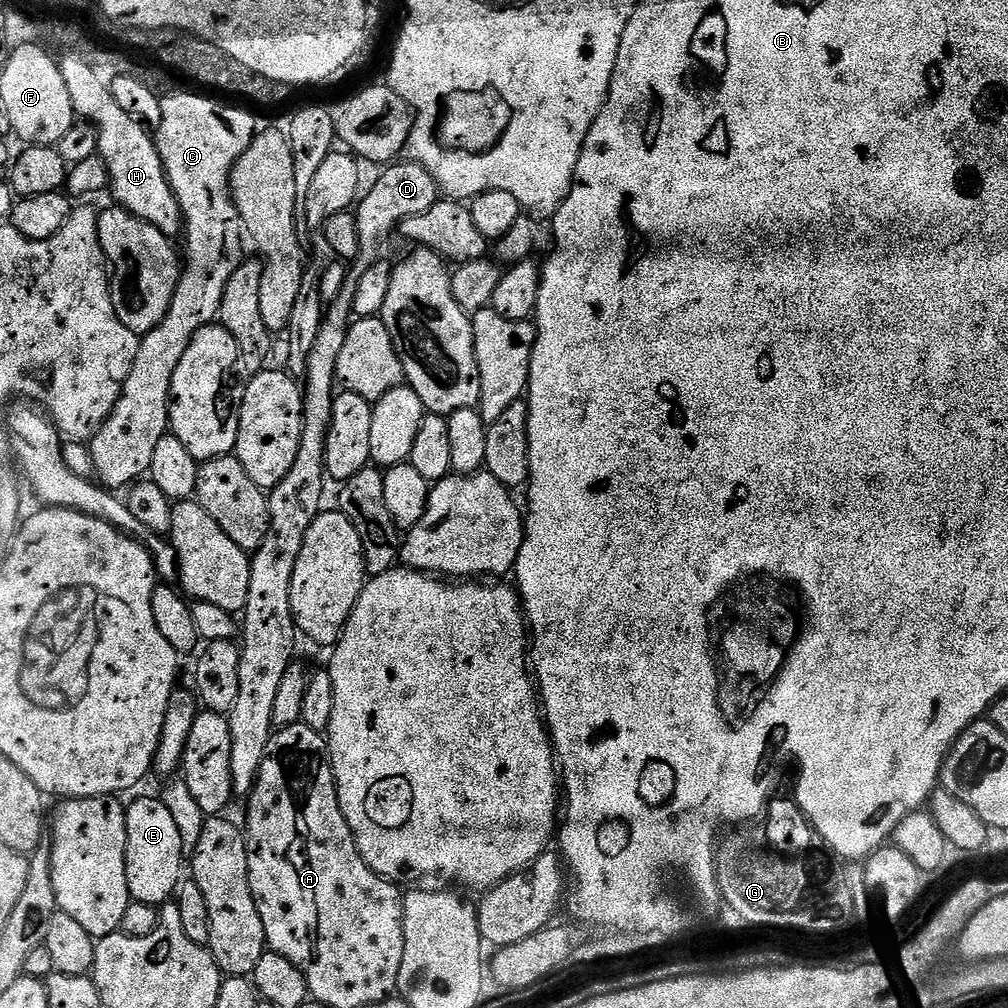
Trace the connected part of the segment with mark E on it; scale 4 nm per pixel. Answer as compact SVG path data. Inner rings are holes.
M140 796L131 805L127 805L126 818L126 882L128 895L137 904L155 904L163 906L173 899L186 872L186 858L182 854L182 837L178 835L178 826L170 810L166 810L163 799L152 796Z

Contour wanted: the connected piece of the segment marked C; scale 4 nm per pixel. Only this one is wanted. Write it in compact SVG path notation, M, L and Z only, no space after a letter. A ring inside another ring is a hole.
M176 92L173 96L165 95L160 102L162 120L154 129L154 139L164 173L180 207L182 241L184 240L183 264L180 281L170 302L170 310L166 310L166 318L162 318L162 322L158 322L154 330L140 337L138 358L134 358L134 366L130 366L130 374L122 386L122 394L104 425L93 434L87 445L93 460L95 479L109 490L127 489L149 475L150 462L154 462L154 450L158 442L162 442L162 438L170 432L168 401L172 398L174 370L178 370L178 362L182 362L182 354L186 354L186 346L190 346L194 334L198 334L198 330L202 330L219 317L222 294L226 294L226 282L230 282L230 274L234 274L236 265L242 259L242 225L232 201L232 193L228 190L228 176L232 173L234 162L238 162L238 158L242 158L242 154L246 154L246 150L251 146L258 125L255 118L247 112L247 107L231 108L228 104L211 100L208 97L211 95L200 95L204 96L195 96L192 92Z

